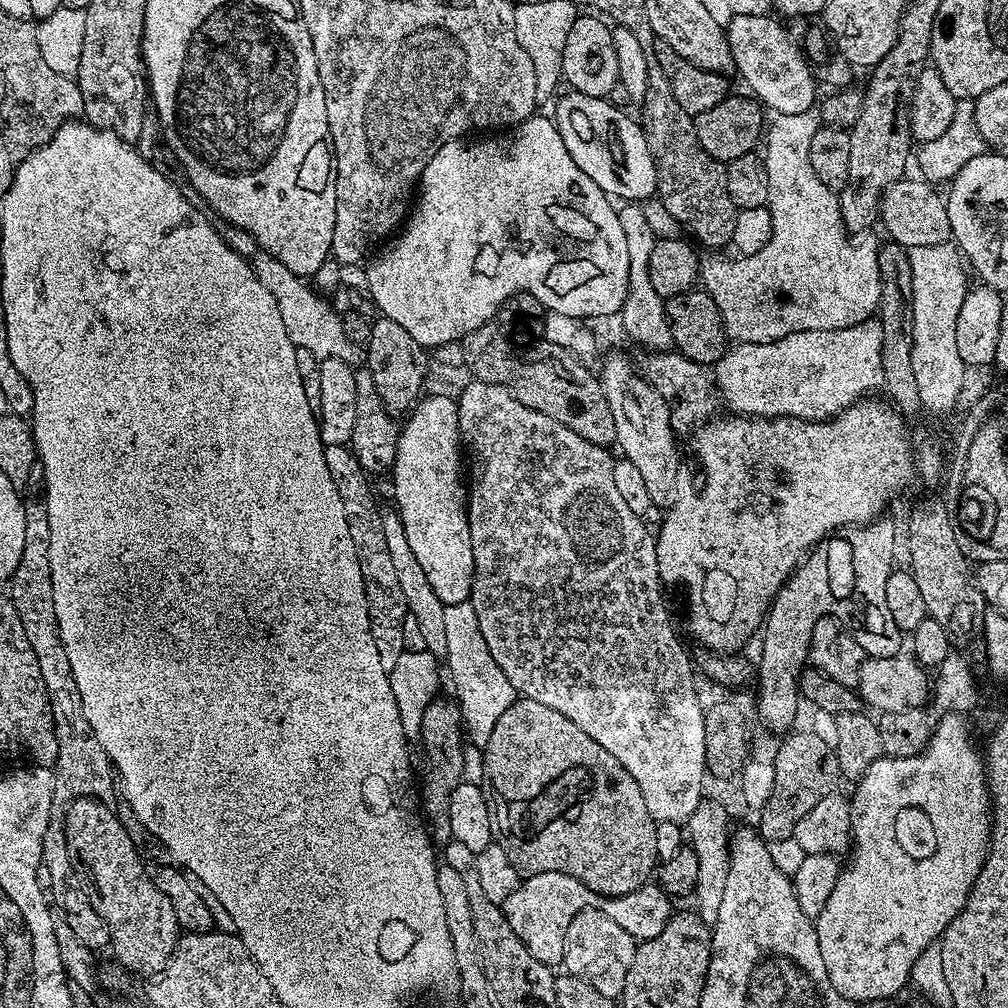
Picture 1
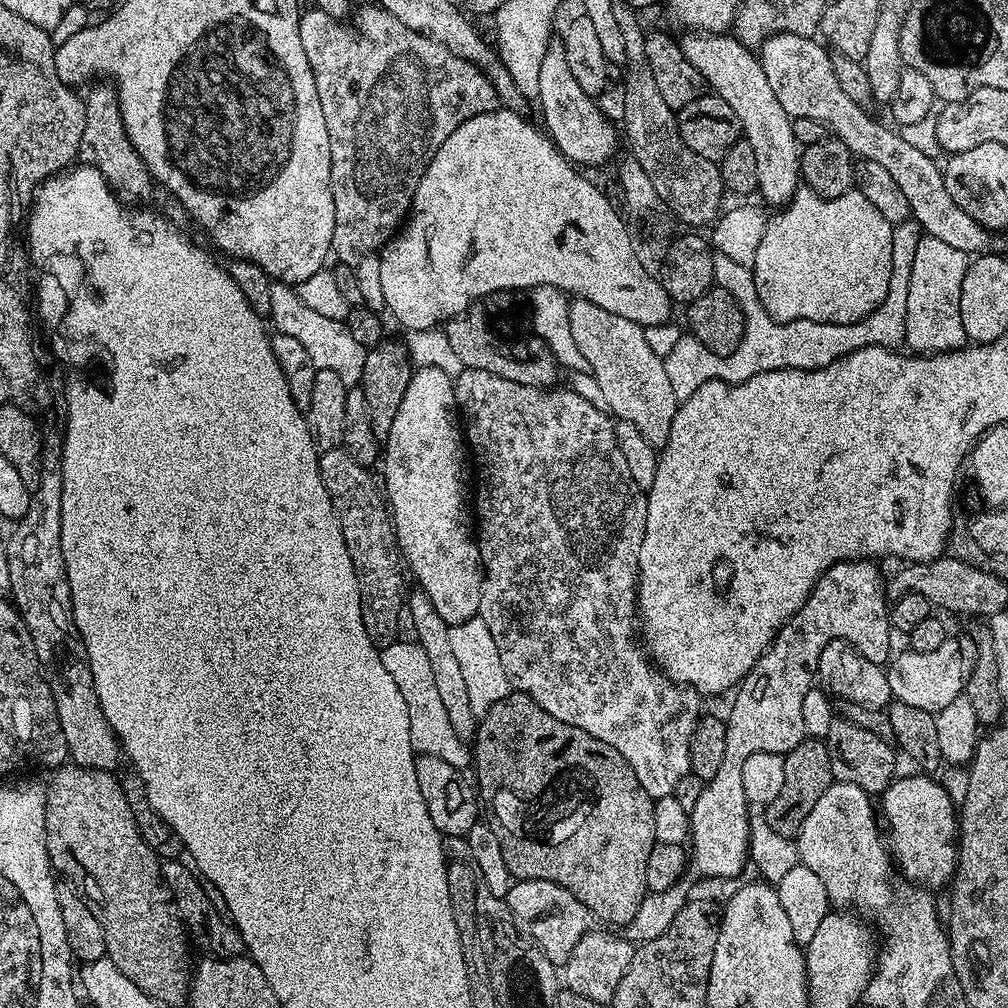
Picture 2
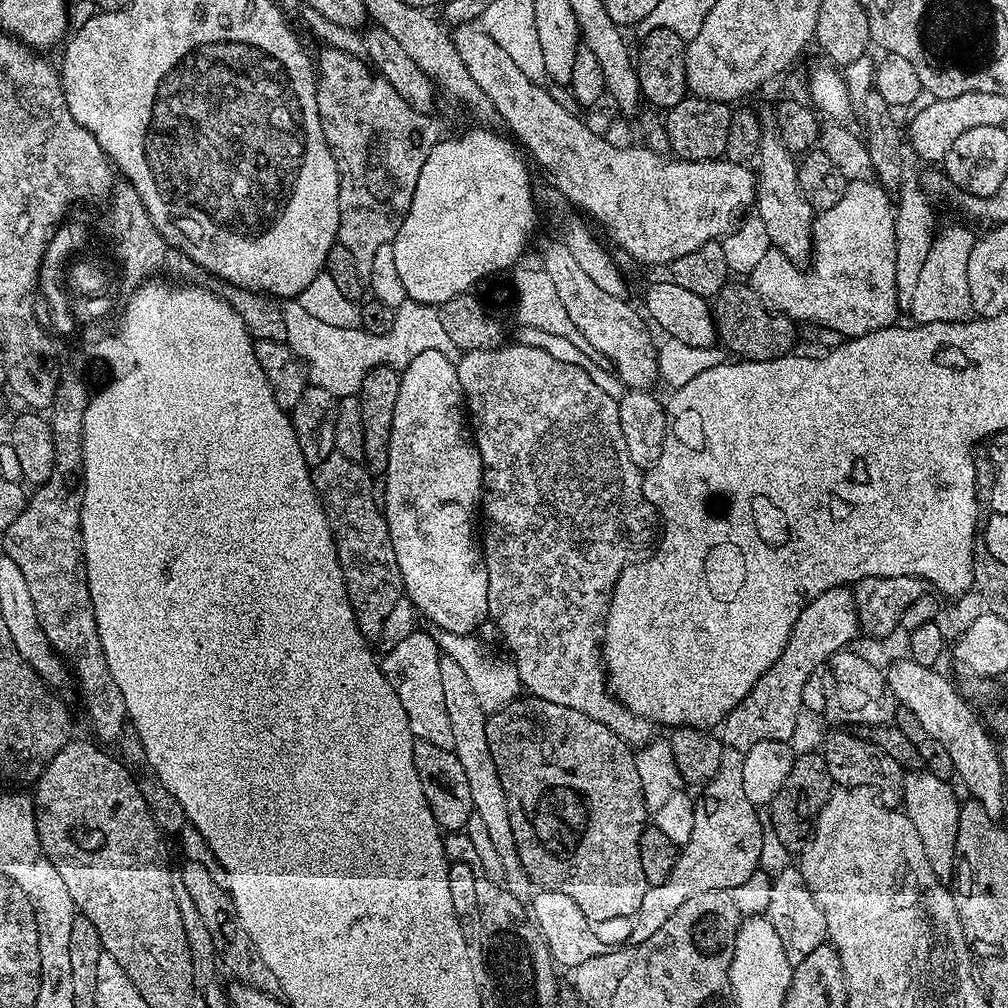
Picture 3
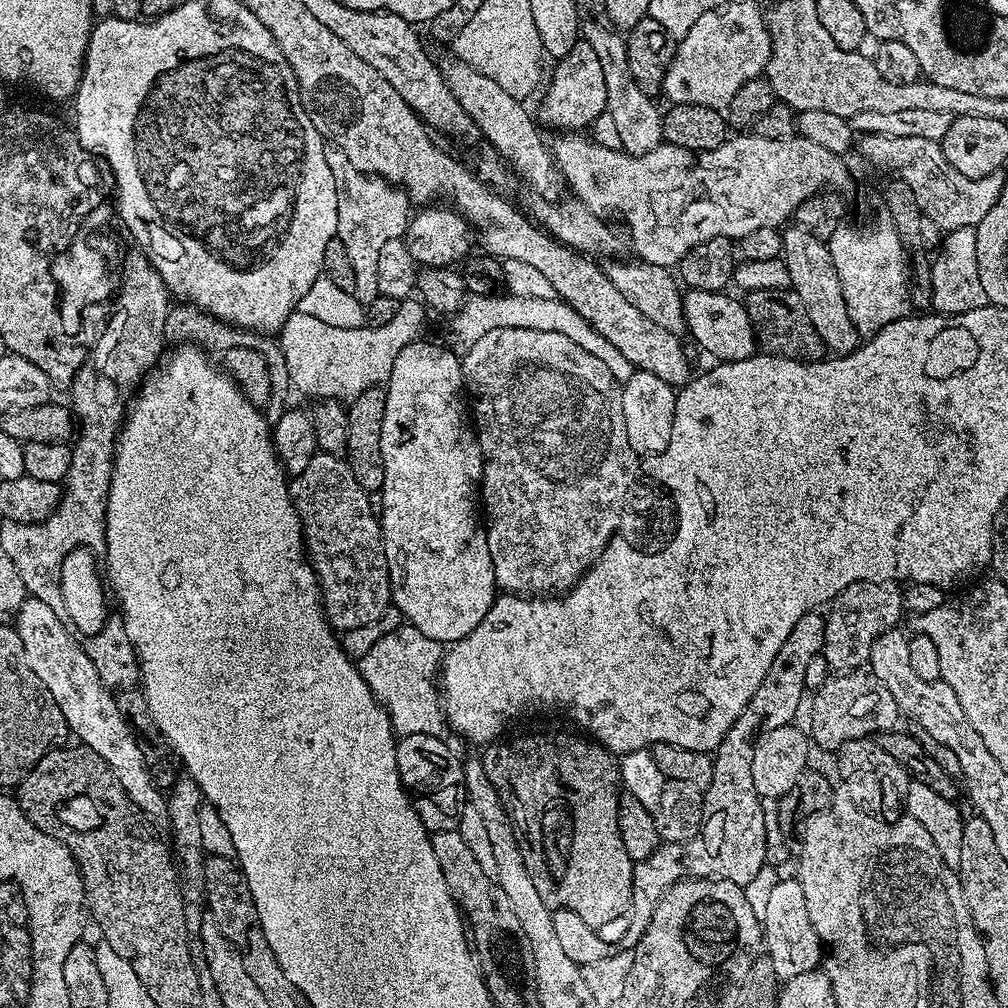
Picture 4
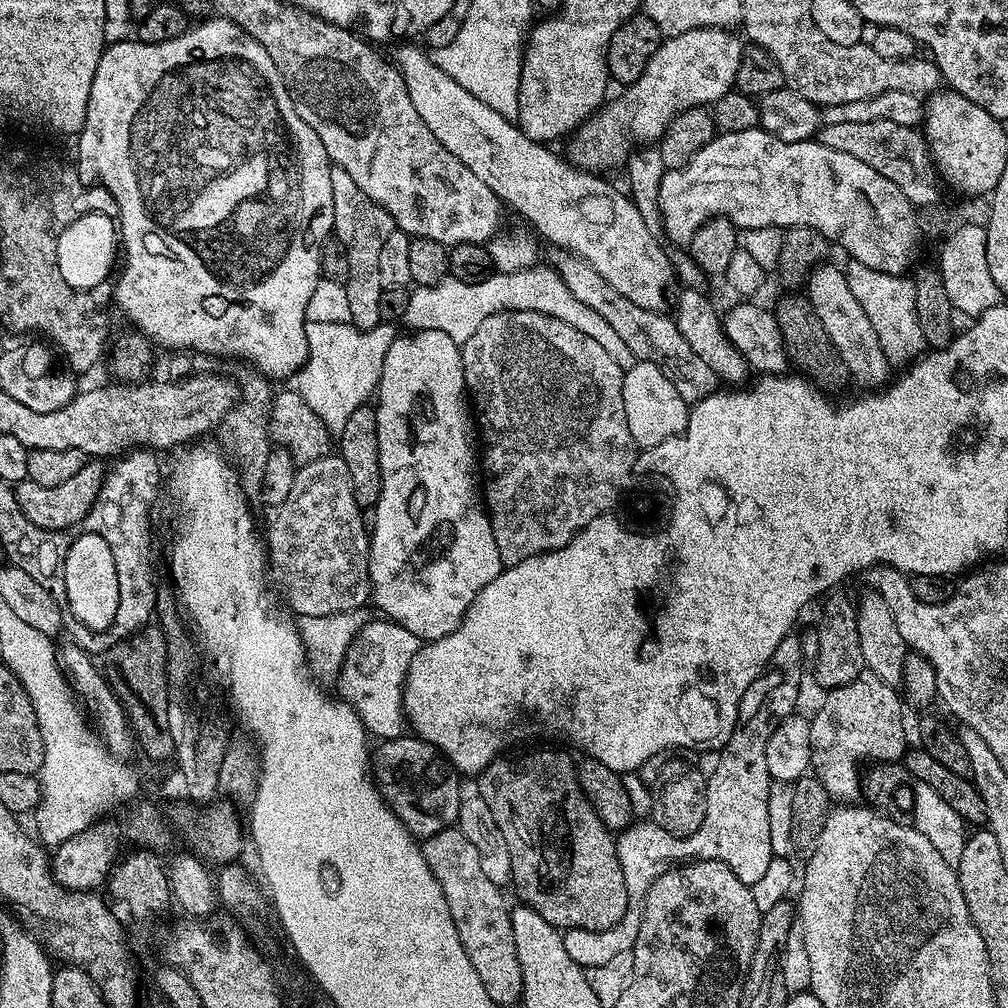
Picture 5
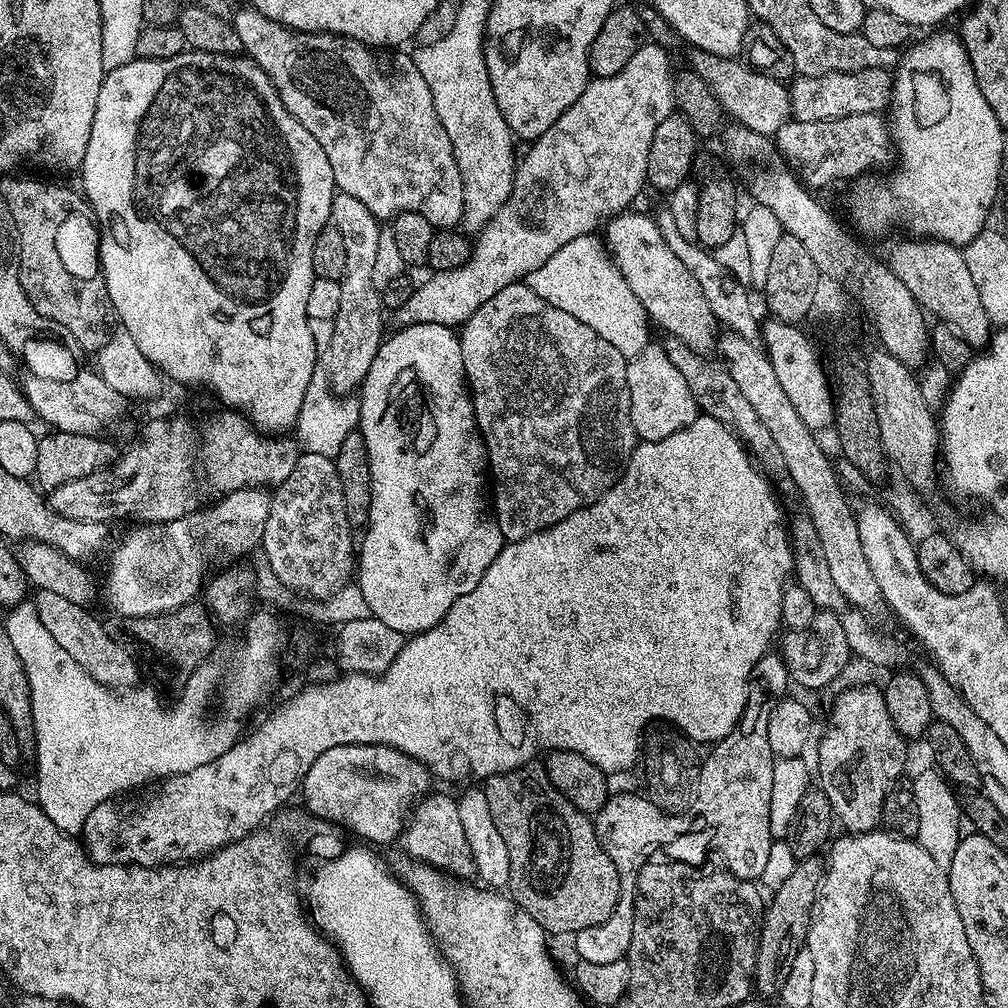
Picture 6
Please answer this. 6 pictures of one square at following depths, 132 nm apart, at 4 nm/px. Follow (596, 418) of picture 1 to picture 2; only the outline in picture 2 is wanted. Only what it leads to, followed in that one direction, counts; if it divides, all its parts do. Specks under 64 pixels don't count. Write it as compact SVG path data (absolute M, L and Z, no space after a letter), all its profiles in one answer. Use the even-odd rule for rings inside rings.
M469 310L458 314L443 325L442 330L446 338L450 338L450 347L458 353L458 359L464 363L465 368L486 370L490 374L498 374L498 378L510 378L510 382L522 382L522 386L547 388L557 383L556 356L541 340L529 339L528 345L507 344L488 323L490 323L489 317L483 311Z

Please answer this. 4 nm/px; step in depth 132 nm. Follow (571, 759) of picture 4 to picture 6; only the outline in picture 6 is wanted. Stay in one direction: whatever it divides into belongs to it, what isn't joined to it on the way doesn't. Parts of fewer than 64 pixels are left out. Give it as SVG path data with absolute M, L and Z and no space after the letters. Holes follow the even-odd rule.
M529 762L509 772L494 774L490 779L483 781L482 787L486 794L486 802L490 802L490 814L494 818L494 826L498 826L498 834L502 834L502 842L506 842L506 851L510 853L510 882L507 891L516 907L526 910L526 914L530 914L530 918L534 918L534 922L538 922L538 926L542 926L545 933L548 934L553 934L552 932L575 934L590 926L598 926L602 922L606 922L606 918L610 918L610 914L614 914L614 906L618 906L620 875L618 870L614 870L614 862L610 862L606 850L602 850L602 846L598 842L593 817L587 812L578 810L570 802L566 802L566 798L562 798L562 794L558 794L558 790L554 790L554 782L550 782L543 763L540 762Z

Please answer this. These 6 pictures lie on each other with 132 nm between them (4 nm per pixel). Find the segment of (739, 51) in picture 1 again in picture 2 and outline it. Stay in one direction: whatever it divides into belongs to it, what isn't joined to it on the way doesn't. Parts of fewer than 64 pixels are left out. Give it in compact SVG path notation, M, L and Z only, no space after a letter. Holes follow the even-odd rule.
M780 32L760 45L760 65L766 72L766 79L778 97L778 102L782 102L782 110L786 110L786 114L793 118L814 118L822 122L835 139L851 150L853 157L878 162L878 166L885 168L890 178L898 182L898 190L902 190L908 200L913 219L927 235L939 238L969 256L987 252L1003 253L1005 237L991 234L981 227L947 193L941 165L936 165L937 161L933 157L922 154L917 147L910 146L906 142L906 135L896 133L895 127L887 128L886 125L871 120L867 107L852 101L846 95L838 78L834 78L829 49L817 40L812 36Z

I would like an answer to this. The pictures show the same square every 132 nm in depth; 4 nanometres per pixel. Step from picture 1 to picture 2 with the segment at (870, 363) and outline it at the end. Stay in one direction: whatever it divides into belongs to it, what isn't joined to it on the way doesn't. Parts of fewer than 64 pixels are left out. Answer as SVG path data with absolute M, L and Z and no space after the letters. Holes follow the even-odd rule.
M912 218L893 227L890 242L890 286L886 290L886 298L865 320L853 324L831 324L813 320L779 323L762 306L756 293L751 267L742 262L734 262L734 258L726 258L726 254L716 252L714 284L717 288L726 289L738 302L742 317L740 345L730 355L719 356L697 342L695 336L682 334L670 354L663 356L667 378L677 399L681 401L690 398L690 394L694 394L694 390L698 390L698 386L702 386L707 380L741 384L758 374L773 372L779 368L825 368L835 360L868 346L899 349L905 343L908 283L921 235L921 227Z

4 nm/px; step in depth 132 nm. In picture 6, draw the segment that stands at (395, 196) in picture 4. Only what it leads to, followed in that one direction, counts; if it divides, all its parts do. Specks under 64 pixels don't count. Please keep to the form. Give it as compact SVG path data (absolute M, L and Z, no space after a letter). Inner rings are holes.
M337 191L332 200L331 223L341 232L342 242L346 245L346 274L340 280L342 299L338 314L333 318L334 334L330 346L322 354L322 367L328 376L328 384L337 396L355 393L363 384L370 370L370 362L378 354L385 339L382 292L374 286L374 261L378 251L378 234L382 224L366 205L350 194Z

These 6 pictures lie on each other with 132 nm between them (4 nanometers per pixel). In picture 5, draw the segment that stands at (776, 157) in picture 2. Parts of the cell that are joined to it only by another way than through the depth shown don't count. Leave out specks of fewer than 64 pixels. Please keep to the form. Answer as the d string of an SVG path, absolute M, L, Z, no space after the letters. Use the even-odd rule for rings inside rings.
M823 262L813 268L806 281L806 299L809 306L818 314L818 322L834 342L834 350L838 350L842 362L846 362L846 370L853 381L861 384L861 389L876 390L887 385L890 380L890 365L882 345L878 342L878 334L874 334L874 326L870 318L866 318L866 310L862 310L858 298L850 294L850 282L845 269L835 268L831 262Z

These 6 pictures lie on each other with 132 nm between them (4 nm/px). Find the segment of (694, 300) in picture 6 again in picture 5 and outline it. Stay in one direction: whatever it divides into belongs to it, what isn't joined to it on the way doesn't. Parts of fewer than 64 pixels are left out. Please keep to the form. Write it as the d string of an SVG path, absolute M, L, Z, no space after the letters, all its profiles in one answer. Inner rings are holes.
M404 42L394 55L396 69L402 74L406 82L406 90L410 90L410 100L414 102L414 108L418 110L418 116L426 126L430 126L430 134L466 166L494 194L500 199L501 205L513 208L526 223L532 224L532 228L544 240L556 244L557 249L571 250L577 256L581 256L618 294L630 298L634 306L642 306L646 310L661 311L665 306L664 295L668 292L668 283L674 280L672 263L669 253L664 248L657 236L650 234L649 227L643 222L638 212L638 207L632 201L627 191L615 188L610 181L604 180L603 175L577 168L563 155L551 152L547 143L539 140L531 140L513 121L502 118L498 110L490 110L486 102L474 98L470 90L462 90L450 74L446 74L432 61L431 55L423 47L415 48L415 43Z

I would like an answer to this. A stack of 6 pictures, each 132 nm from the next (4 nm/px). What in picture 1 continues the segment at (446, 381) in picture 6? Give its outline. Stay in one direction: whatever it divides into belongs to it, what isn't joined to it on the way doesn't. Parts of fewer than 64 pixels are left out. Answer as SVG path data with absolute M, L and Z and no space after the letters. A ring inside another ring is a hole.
M428 396L416 401L414 407L407 413L403 421L400 437L398 438L398 450L390 469L390 475L394 482L394 508L400 513L402 526L406 530L406 542L410 542L410 550L414 550L414 558L418 558L422 570L426 573L426 579L430 581L430 586L434 586L434 594L443 604L457 604L466 602L472 595L472 583L476 577L476 567L474 566L474 546L470 542L470 526L468 525L468 497L466 495L466 476L462 471L462 441L460 439L460 419L458 418L458 403L448 396Z

